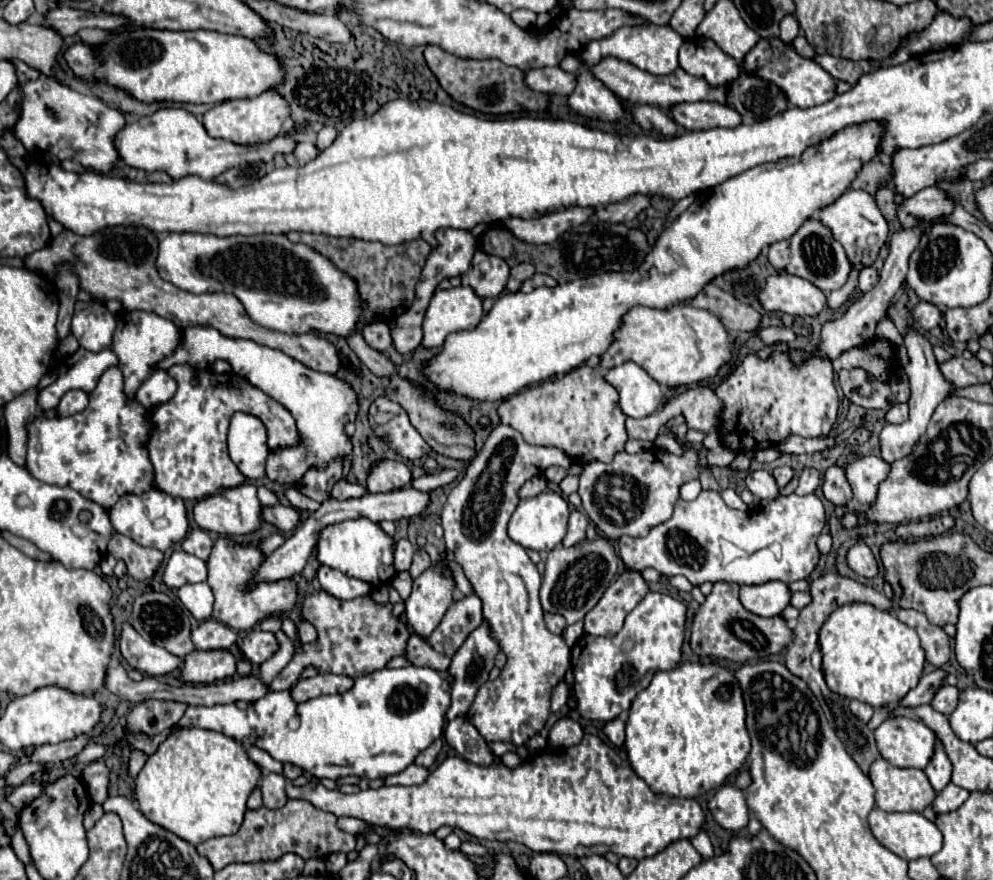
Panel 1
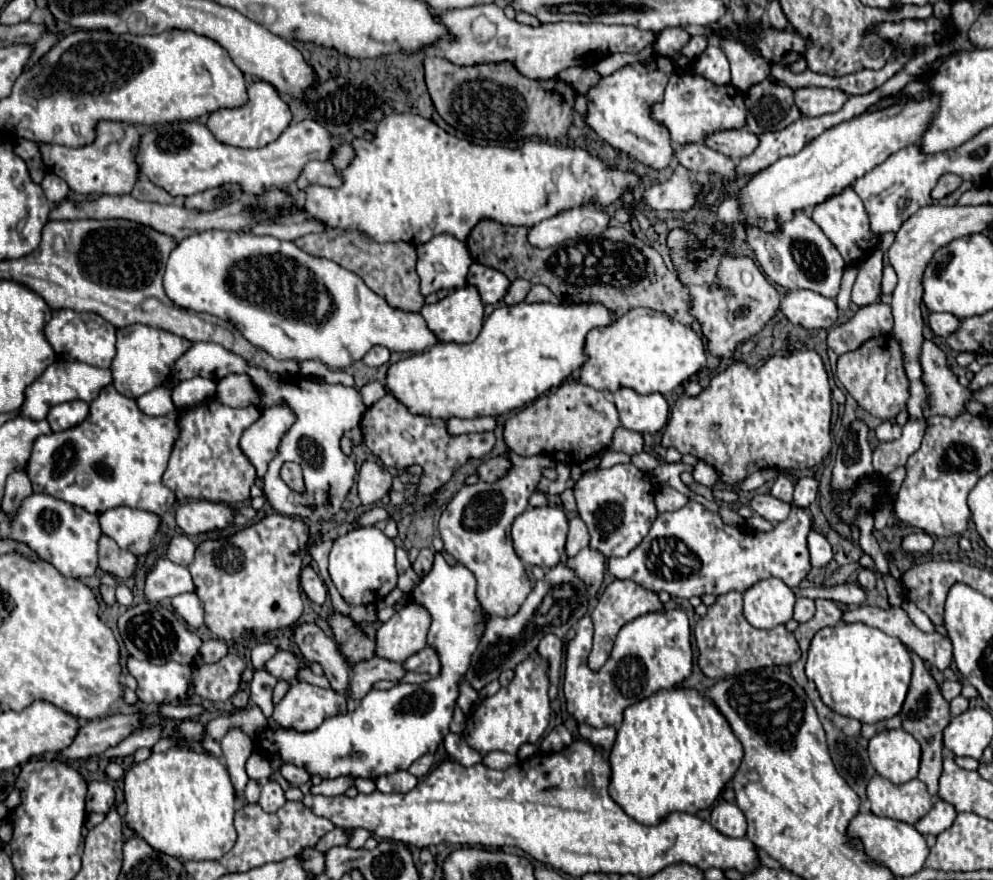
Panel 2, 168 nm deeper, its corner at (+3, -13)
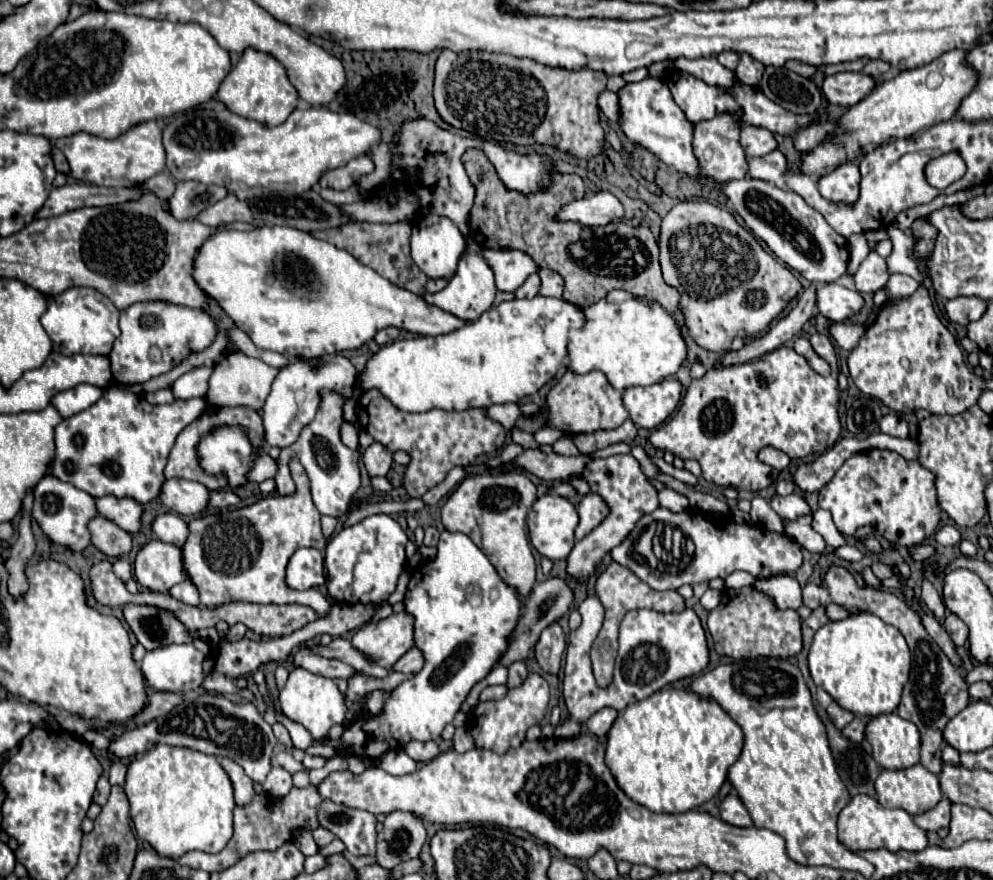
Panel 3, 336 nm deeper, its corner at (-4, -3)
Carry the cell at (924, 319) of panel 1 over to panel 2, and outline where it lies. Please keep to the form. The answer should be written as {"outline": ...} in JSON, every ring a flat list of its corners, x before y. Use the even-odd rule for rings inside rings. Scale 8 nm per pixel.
{"outline":[[931,313,929,315,929,329,937,337,949,337,959,327,959,319,951,313]]}

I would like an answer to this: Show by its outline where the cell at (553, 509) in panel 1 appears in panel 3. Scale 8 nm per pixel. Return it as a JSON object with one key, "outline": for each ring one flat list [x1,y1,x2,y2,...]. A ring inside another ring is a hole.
{"outline":[[556,493,538,497,528,513,526,523,530,541,540,555,552,561,568,557,568,551,572,551,576,543,574,529,578,525,578,513,568,499]]}

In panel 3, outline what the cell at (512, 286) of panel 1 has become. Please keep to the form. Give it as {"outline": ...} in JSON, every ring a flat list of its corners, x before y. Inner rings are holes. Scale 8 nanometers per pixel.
{"outline":[[534,273,526,279,526,283,522,287,516,289,514,295,516,295,516,299,532,299,538,295,538,291,540,291,540,277]]}

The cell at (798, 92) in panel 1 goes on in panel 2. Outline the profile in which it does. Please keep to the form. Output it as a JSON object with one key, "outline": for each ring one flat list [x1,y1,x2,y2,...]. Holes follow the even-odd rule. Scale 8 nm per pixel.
{"outline":[[801,87,793,91,795,105,805,117,819,117,825,113,835,113,847,101,847,95,839,89,825,87]]}

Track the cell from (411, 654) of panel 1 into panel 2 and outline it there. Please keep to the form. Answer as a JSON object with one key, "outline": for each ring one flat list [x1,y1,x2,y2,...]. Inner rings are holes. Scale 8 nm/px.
{"outline":[[373,657,369,661,363,661,361,665,351,667,351,695,363,697,373,687,373,683,381,679,389,679,397,683,403,679,405,673,407,669,403,667,403,663,385,657]]}

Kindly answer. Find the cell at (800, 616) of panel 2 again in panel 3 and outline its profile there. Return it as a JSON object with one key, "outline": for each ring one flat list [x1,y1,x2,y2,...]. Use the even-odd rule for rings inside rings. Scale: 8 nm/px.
{"outline":[[838,565,828,567,828,571,824,573,824,579,822,579,822,585,808,583,802,589,802,597,804,597,804,605,810,609,816,609,816,607,822,607,828,603,836,603,836,605,848,609,850,613,868,611,868,613,880,617,884,623,890,623,896,629,900,629,900,633,904,635,904,639,910,647,912,671,910,671,910,681,902,693,902,701,898,705,898,715,906,721,912,721,918,727,920,741,922,741,920,763,924,767,928,767,928,771,938,773,942,769,942,759,940,759,940,753,944,747,942,731,944,731,946,723,970,703,970,695,968,695,968,683,964,681,964,675,960,675,960,671,956,671,956,667,952,667,952,663,948,661,944,651,940,651,936,641,926,633,920,615,894,593,878,591,872,587,858,587,854,575,846,567,838,567]]}

